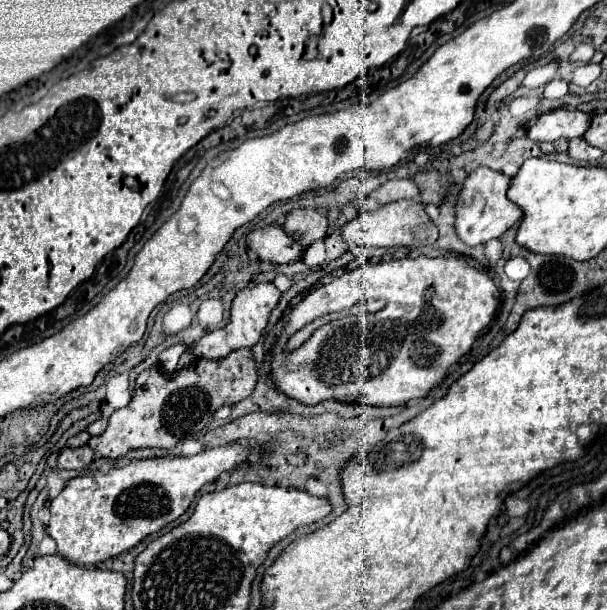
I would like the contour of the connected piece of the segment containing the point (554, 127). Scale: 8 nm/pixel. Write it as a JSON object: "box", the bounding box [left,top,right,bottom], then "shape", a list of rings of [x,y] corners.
{"box":[526,109,590,143],"shape":[[[556,109],[542,113],[534,123],[526,127],[528,139],[536,143],[552,143],[556,139],[574,139],[582,137],[584,131],[590,125],[590,115],[582,111],[566,111],[566,109]]]}

